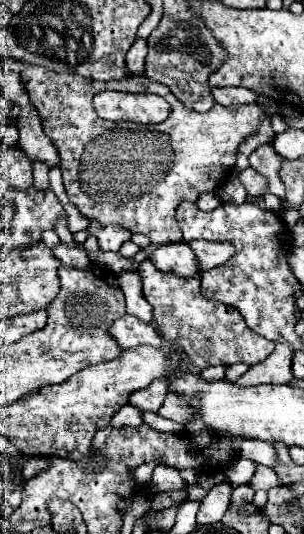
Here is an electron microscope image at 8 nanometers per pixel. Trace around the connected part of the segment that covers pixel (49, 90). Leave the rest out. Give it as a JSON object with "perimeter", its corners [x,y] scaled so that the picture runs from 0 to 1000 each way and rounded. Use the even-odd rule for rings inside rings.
{"perimeter":[[[95,122],[69,140],[82,167],[102,182],[102,193],[122,200],[122,208],[141,219],[141,245],[161,257],[161,264],[181,272],[201,294],[201,320],[220,365],[234,380],[306,414],[326,414],[339,421],[398,421],[424,429],[431,436],[470,436],[497,448],[497,455],[589,455],[595,451],[595,429],[576,410],[576,391],[595,376],[648,376],[661,361],[707,358],[734,350],[747,339],[747,328],[773,313],[780,298],[780,275],[806,264],[806,257],[826,253],[826,245],[845,242],[845,234],[865,227],[865,208],[845,193],[832,197],[786,197],[773,200],[727,200],[707,197],[681,212],[648,212],[615,200],[602,200],[595,189],[556,170],[556,163],[484,148],[484,140],[424,140],[398,152],[352,152],[326,155],[313,148],[260,148],[260,140],[194,140],[181,133],[155,133],[141,125]],[[326,170],[477,170],[477,174],[516,174],[536,178],[563,200],[569,212],[549,227],[523,234],[451,234],[451,230],[372,230],[326,223],[306,204],[306,182]]]}

